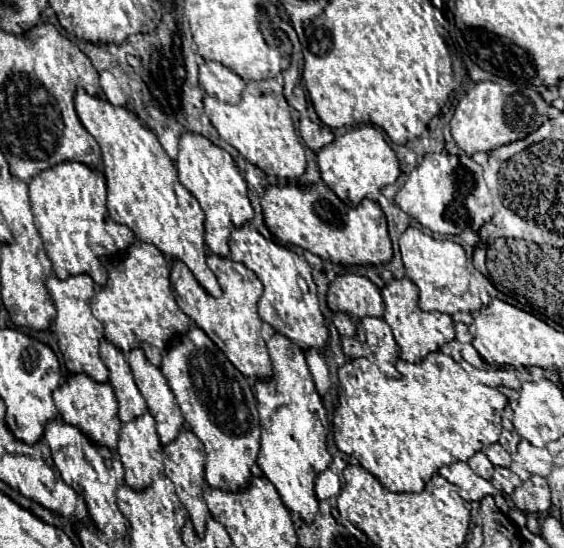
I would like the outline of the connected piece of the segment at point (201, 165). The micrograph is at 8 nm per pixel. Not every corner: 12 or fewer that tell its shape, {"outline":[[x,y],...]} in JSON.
{"outline":[[203,135],[179,139],[179,181],[205,213],[211,253],[253,219],[233,157]]}

